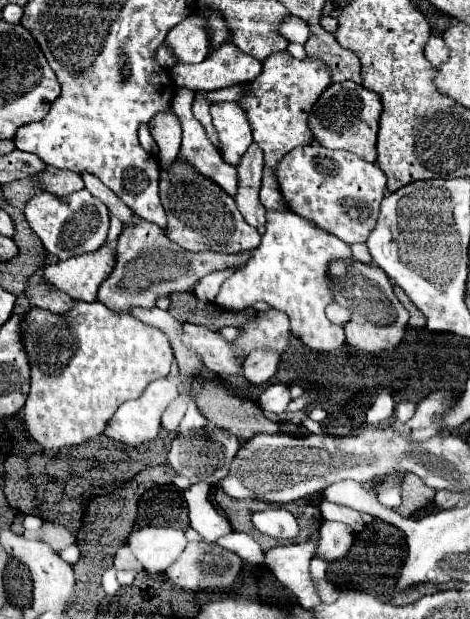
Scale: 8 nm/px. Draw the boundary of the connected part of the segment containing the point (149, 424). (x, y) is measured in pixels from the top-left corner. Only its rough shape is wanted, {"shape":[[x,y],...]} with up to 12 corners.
{"shape":[[151,382],[121,404],[105,436],[127,446],[153,442],[177,382]]}

